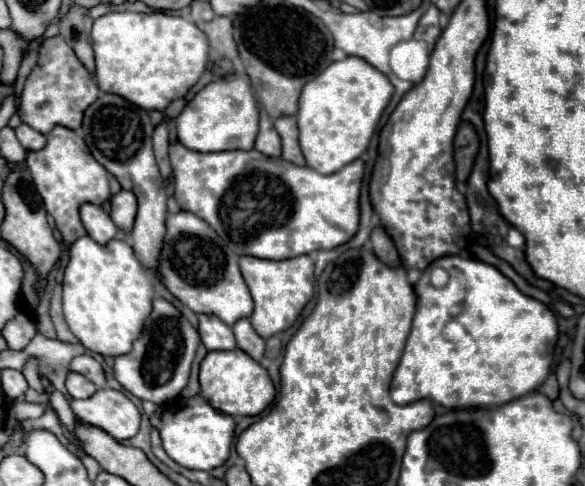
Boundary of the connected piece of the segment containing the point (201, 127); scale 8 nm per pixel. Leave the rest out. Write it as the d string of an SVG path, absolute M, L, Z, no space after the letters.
M228 74L228 78L216 78L204 86L192 102L186 104L182 114L176 118L178 140L198 152L220 152L220 150L252 150L258 134L258 104L252 86L244 74Z

